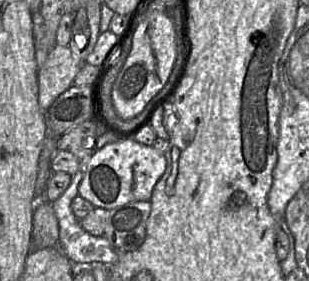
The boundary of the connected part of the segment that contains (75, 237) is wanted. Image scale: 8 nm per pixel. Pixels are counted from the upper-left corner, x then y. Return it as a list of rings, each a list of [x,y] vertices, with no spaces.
[[[81,170],[74,174],[70,186],[52,202],[59,223],[59,248],[71,262],[78,265],[116,263],[128,251],[118,249],[103,236],[94,236],[87,232],[72,210],[72,201],[79,195],[84,174]]]

